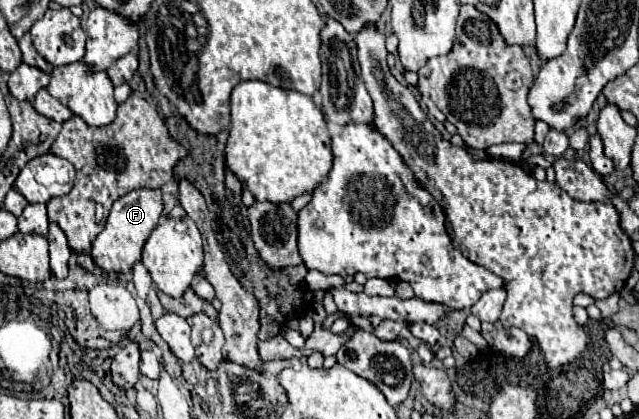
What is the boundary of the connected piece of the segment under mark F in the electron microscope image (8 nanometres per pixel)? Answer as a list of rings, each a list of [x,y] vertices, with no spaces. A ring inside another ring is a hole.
[[[135,189],[123,197],[119,197],[111,213],[107,217],[105,229],[97,235],[93,241],[91,257],[93,261],[103,269],[103,271],[119,271],[127,273],[135,261],[141,261],[143,245],[149,239],[151,231],[157,227],[159,217],[163,213],[163,199],[161,199],[161,189]]]

